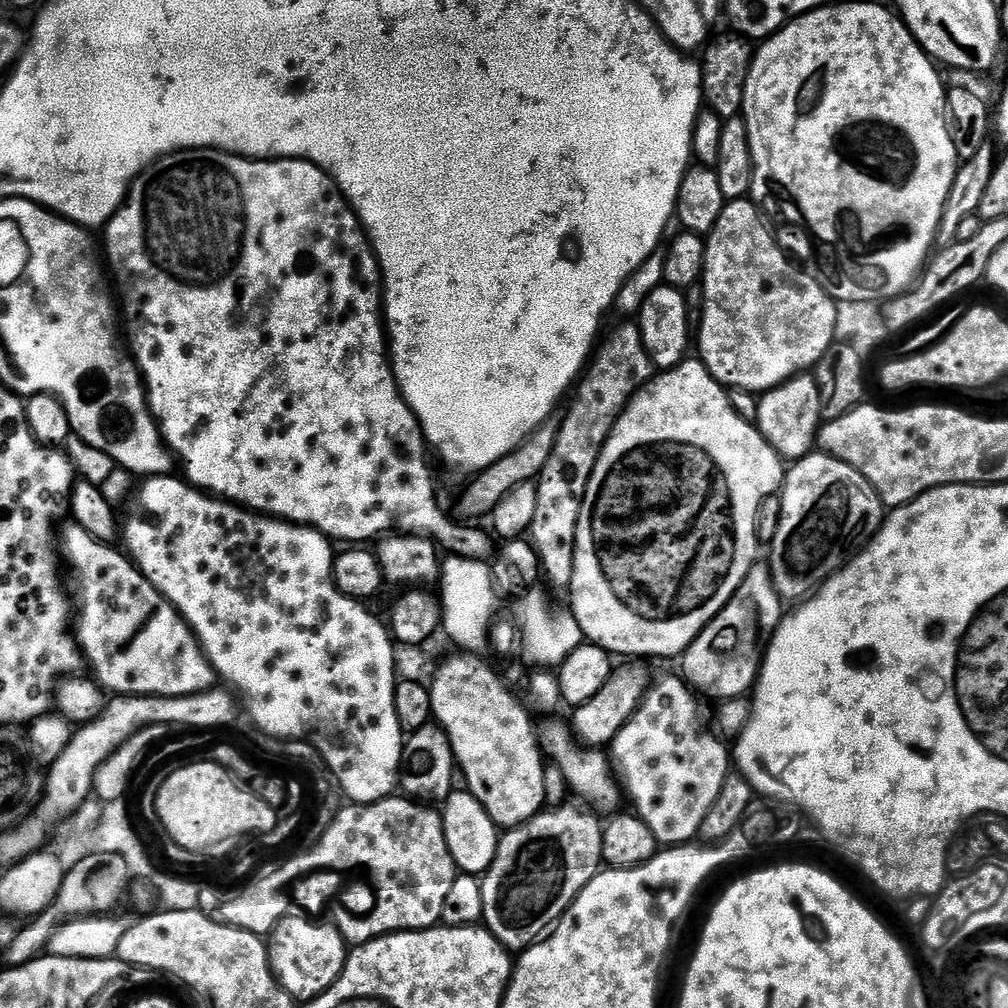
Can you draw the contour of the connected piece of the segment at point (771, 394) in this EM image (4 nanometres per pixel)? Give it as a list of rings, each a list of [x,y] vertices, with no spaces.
[[[801,374],[770,389],[759,397],[758,425],[766,442],[785,461],[795,462],[809,455],[817,447],[820,419],[820,395],[815,375]]]

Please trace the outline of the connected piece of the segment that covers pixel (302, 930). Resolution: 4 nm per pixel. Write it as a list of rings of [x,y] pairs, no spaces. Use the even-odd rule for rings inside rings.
[[[296,915],[300,916],[285,916],[270,934],[270,959],[277,979],[293,1000],[307,1002],[323,994],[340,977],[349,949],[343,934],[331,923],[315,924],[315,919],[307,915]]]

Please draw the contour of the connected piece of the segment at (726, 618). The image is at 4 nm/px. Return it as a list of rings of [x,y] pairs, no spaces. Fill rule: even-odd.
[[[757,562],[746,574],[742,586],[730,598],[726,607],[698,634],[698,638],[684,651],[682,663],[685,681],[697,693],[705,692],[716,700],[736,702],[755,689],[764,664],[764,653],[772,642],[776,627],[784,619],[780,593],[772,585],[769,565]]]

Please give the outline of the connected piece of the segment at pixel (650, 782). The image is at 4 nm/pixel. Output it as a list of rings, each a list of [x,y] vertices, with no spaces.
[[[679,675],[676,676],[664,676],[649,687],[640,701],[640,707],[610,745],[610,760],[615,775],[623,791],[624,788],[628,791],[636,807],[633,808],[635,815],[644,820],[650,830],[654,830],[654,838],[660,846],[684,846],[700,836],[702,822],[706,822],[706,814],[710,814],[714,802],[718,802],[718,794],[722,794],[722,786],[730,775],[729,745],[727,748],[712,733],[712,724],[703,706],[696,701],[697,693]]]

